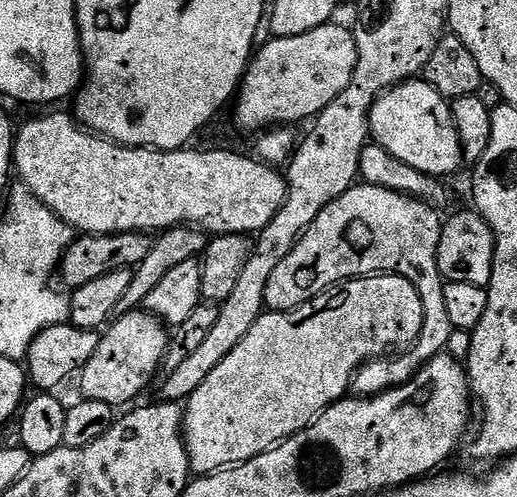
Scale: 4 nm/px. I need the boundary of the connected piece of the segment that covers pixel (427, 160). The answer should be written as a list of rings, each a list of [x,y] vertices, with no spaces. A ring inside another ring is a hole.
[[[423,78],[404,80],[402,84],[395,85],[375,99],[369,113],[369,136],[374,143],[389,150],[393,158],[401,158],[401,162],[409,162],[413,170],[421,170],[436,178],[448,178],[465,164],[450,103],[441,94],[437,94],[437,90],[433,90],[433,86],[429,86]]]

